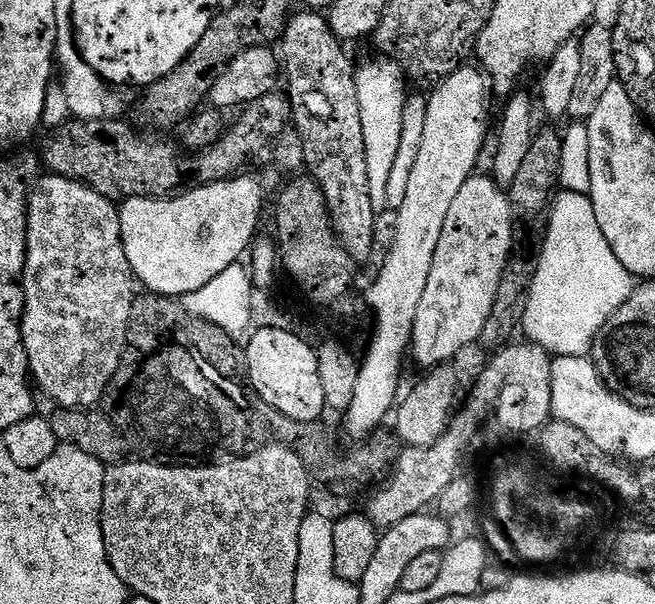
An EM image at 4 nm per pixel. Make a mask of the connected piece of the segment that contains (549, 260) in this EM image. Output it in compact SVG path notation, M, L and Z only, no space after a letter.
M584 122L569 123L568 132L563 133L562 162L560 163L560 187L556 201L552 203L552 217L546 234L546 242L542 250L542 258L538 262L538 274L534 274L534 282L530 286L528 305L522 325L531 343L544 348L553 357L588 356L596 344L596 338L608 324L608 319L630 298L634 287L632 273L618 262L618 254L610 250L610 242L606 242L606 234L602 234L602 226L598 226L598 217L594 214L594 206L588 195L590 193L590 138L588 126Z

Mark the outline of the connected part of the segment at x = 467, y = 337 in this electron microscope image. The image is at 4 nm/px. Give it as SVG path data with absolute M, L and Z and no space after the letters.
M473 174L458 190L454 202L450 205L450 211L446 213L446 226L442 226L442 238L438 238L438 250L434 250L434 262L430 262L430 278L426 278L426 291L422 293L422 302L418 302L418 318L414 318L414 330L412 331L412 342L410 345L411 359L416 359L424 367L424 370L431 370L439 365L455 361L455 356L463 348L471 346L475 340L479 341L484 335L484 327L490 318L490 310L494 310L494 300L498 298L498 286L502 282L502 274L508 265L508 257L512 254L512 204L508 200L507 191L492 179L491 175Z

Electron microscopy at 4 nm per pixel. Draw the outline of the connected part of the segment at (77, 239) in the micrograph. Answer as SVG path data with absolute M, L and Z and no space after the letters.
M41 175L28 198L28 253L24 267L24 317L20 329L24 339L24 349L28 355L28 371L35 387L43 395L68 409L91 409L103 401L105 392L121 371L120 359L124 356L124 324L126 326L132 324L132 303L137 298L137 293L132 292L132 284L134 285L134 277L122 242L119 207L102 194L98 194L98 190L94 190L89 184L65 176Z

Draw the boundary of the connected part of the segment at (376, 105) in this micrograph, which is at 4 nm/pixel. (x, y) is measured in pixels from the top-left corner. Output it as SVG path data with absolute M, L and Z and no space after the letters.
M380 54L377 60L368 60L356 68L356 89L362 110L362 134L366 138L366 170L370 178L370 202L376 213L386 211L388 198L386 185L390 182L390 170L394 170L394 158L402 146L402 118L404 117L404 79L406 73L395 59L387 60Z

